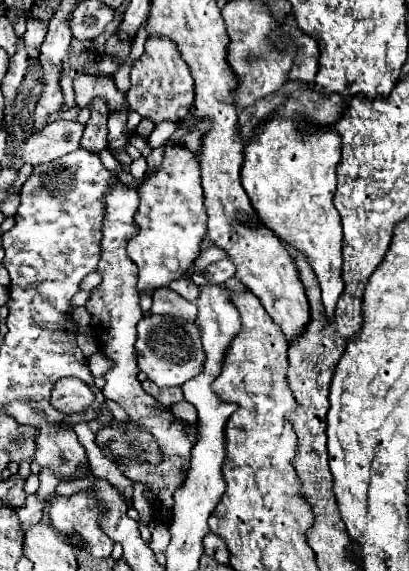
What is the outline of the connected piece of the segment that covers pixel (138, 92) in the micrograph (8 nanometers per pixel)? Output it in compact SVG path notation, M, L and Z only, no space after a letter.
M148 38L146 50L140 60L132 66L132 86L126 94L130 110L138 112L142 118L152 120L154 124L170 120L182 122L188 116L188 110L194 102L194 80L190 76L188 64L182 60L180 52L168 38Z

